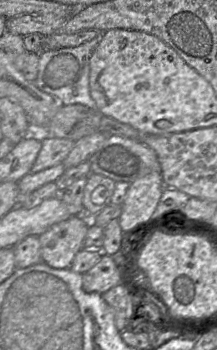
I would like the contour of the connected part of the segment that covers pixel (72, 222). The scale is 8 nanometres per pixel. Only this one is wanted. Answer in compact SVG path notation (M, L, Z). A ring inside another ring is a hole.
M73 215L41 234L42 261L52 268L70 268L75 255L83 249L89 222L90 219L85 215Z

